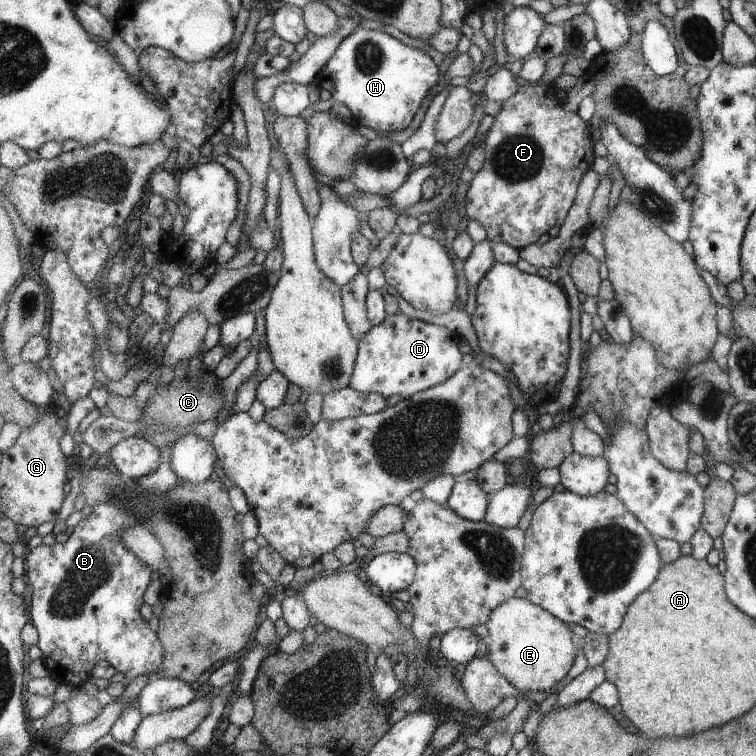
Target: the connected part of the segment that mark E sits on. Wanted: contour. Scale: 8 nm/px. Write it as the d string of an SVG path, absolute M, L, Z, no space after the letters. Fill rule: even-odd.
M509 598L489 614L484 623L487 629L486 650L492 666L517 691L545 692L561 680L571 668L575 648L569 640L569 630L560 619L523 598Z

